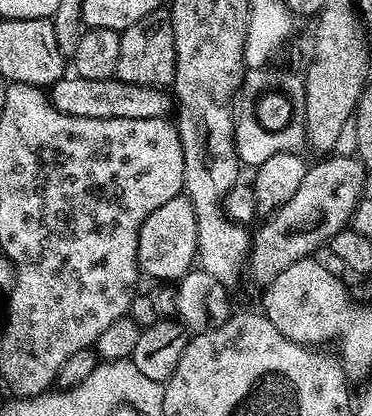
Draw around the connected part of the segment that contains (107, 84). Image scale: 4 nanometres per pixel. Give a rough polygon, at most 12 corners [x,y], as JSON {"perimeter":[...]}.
{"perimeter":[[67,74],[50,101],[76,118],[165,121],[172,96],[114,76]]}

